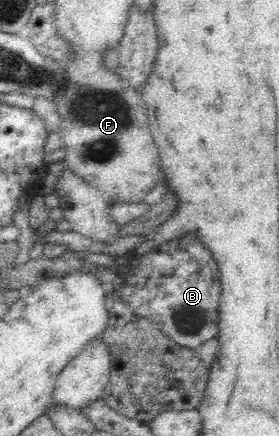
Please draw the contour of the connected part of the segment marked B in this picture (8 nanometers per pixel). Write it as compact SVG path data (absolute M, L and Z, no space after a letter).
M194 234L177 236L172 241L167 241L151 252L140 256L139 259L139 265L132 270L130 277L126 277L126 281L122 281L121 277L116 284L108 287L109 299L115 297L117 293L130 304L136 315L153 321L166 337L172 338L176 344L190 350L198 351L205 341L218 337L221 296L219 267L212 252L204 247L199 237Z

